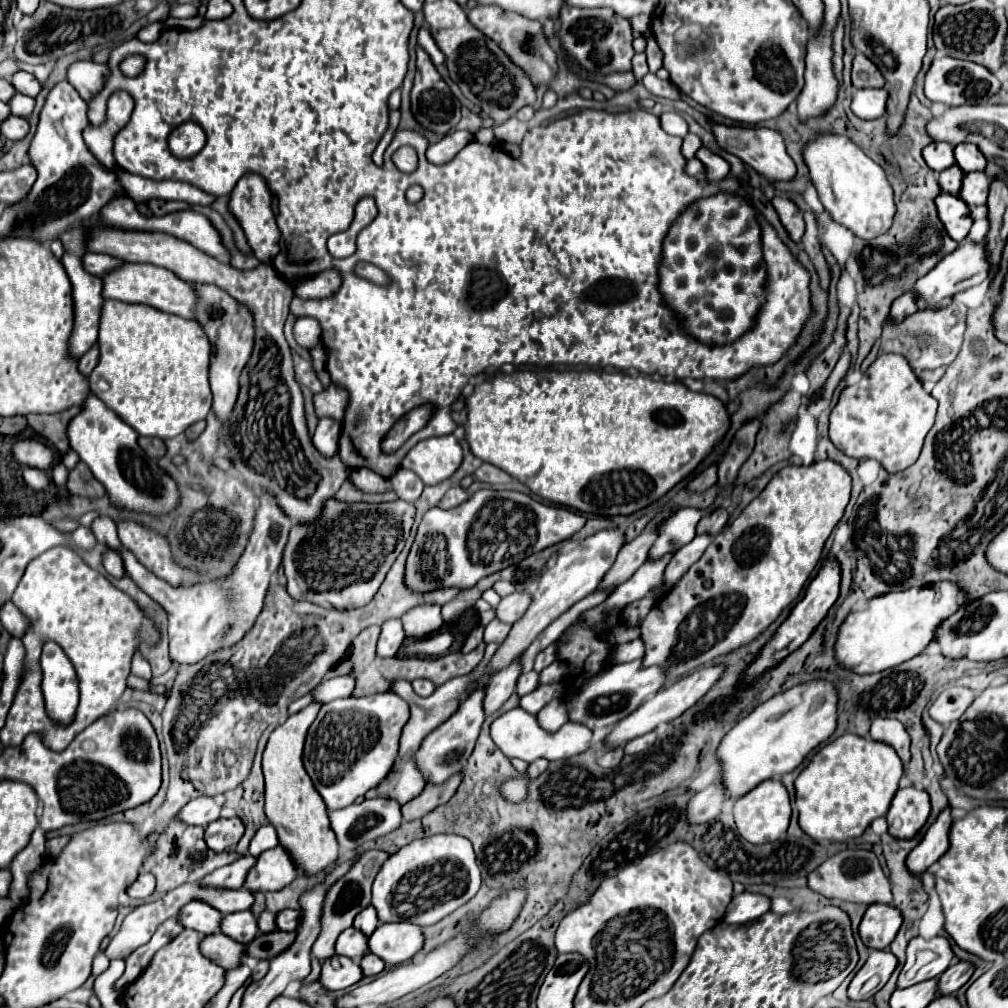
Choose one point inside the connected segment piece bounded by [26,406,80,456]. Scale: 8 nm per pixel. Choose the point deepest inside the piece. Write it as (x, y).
(52, 426)

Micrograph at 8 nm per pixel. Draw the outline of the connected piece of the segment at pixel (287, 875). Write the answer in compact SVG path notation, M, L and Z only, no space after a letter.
M282 846L266 850L258 856L254 870L246 876L244 890L254 892L276 892L288 886L298 876L298 868L294 868L292 858L286 854Z

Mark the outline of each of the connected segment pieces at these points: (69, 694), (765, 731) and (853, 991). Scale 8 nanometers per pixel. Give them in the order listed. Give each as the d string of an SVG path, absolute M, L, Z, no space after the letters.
M46 642L40 657L42 694L46 700L46 714L59 725L67 726L78 710L78 676L64 650Z
M808 682L784 694L778 694L742 718L720 742L716 758L722 766L720 775L708 786L692 794L686 808L688 824L706 824L720 814L728 798L738 798L754 790L760 782L792 772L806 754L824 742L836 728L836 690L826 682Z
M870 950L870 956L866 960L866 964L854 974L850 986L848 986L848 998L850 1000L862 1000L862 994L860 994L860 988L862 984L872 978L872 976L880 976L880 986L888 982L890 974L894 972L898 960L892 952L886 952L886 950Z

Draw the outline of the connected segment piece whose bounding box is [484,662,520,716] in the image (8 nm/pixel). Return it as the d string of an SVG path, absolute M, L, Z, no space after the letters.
M512 662L506 670L498 672L490 680L490 684L486 688L486 698L484 698L484 714L486 716L494 714L510 698L510 694L516 688L518 676L520 676L520 666L518 666L518 662Z

